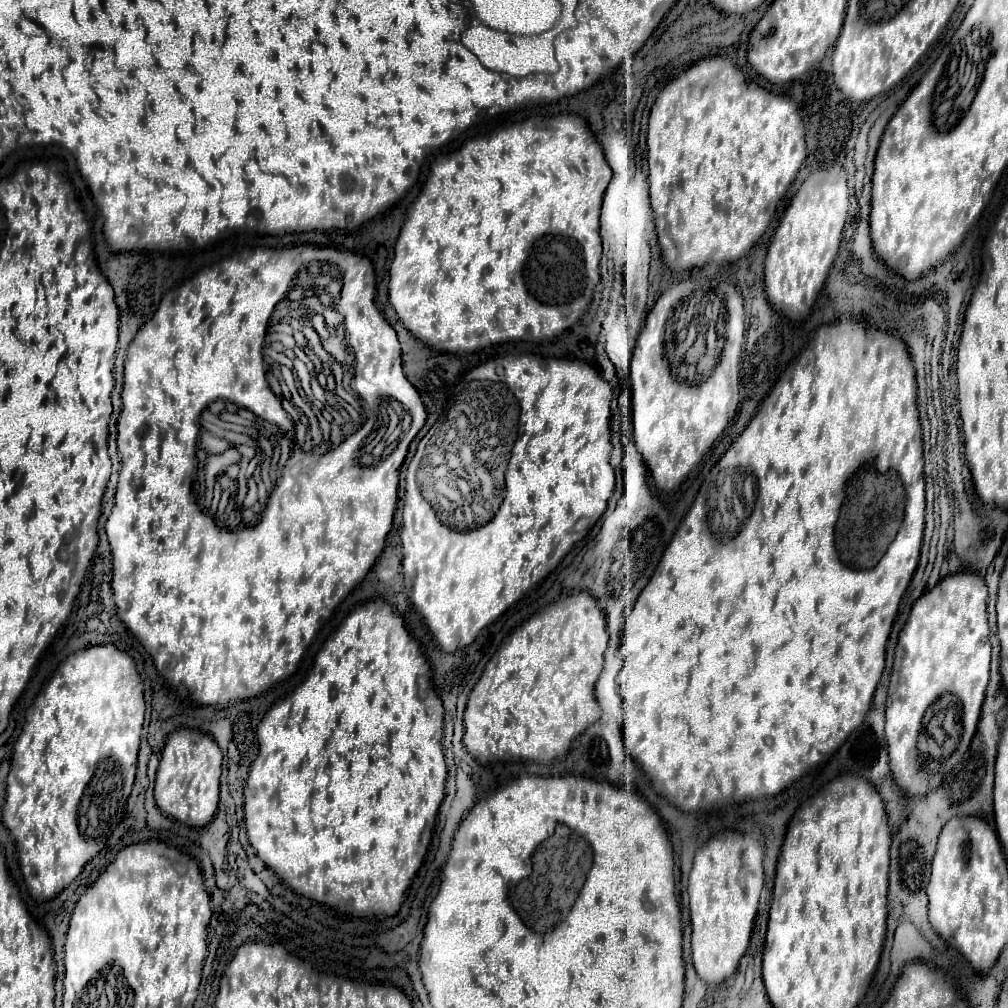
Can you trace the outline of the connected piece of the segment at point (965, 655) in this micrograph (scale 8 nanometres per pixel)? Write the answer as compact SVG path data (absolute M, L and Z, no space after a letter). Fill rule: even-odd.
M970 571L944 577L932 591L924 593L912 607L900 631L894 667L886 699L886 743L890 771L906 795L926 795L934 781L916 763L918 735L926 709L944 693L956 695L964 705L962 747L968 749L980 719L984 691L990 681L990 627L986 619L986 583Z

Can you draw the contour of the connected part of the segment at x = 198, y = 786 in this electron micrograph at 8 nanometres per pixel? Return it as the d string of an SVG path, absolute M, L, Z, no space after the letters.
M176 729L168 735L162 749L160 767L156 773L156 805L160 811L188 827L206 827L216 811L220 799L220 773L222 751L210 735L202 735L192 729Z

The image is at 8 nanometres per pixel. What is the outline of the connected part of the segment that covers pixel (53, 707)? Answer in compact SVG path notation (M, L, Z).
M96 645L88 647L80 653L70 655L54 673L43 691L36 697L36 701L30 705L26 711L26 723L22 727L22 733L14 745L14 755L12 755L12 767L6 779L6 803L2 809L2 823L10 829L14 837L14 845L18 851L18 861L20 861L20 871L22 877L28 885L28 891L36 903L44 903L48 899L54 899L62 889L66 889L84 869L92 857L96 857L104 845L106 839L112 835L112 829L122 821L126 801L130 797L132 785L134 785L134 775L136 775L136 765L138 765L138 747L140 747L140 737L142 737L142 725L144 725L144 689L140 675L136 673L136 665L128 653L118 651L114 645Z

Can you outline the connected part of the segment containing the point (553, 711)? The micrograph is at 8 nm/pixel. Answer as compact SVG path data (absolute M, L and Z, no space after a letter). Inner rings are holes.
M586 591L560 597L556 603L516 627L488 661L482 677L468 697L464 717L464 745L468 753L472 753L472 757L482 765L520 759L554 763L562 759L570 751L572 741L602 715L594 695L594 683L602 671L606 645L608 633L604 613L596 605L596 599Z

